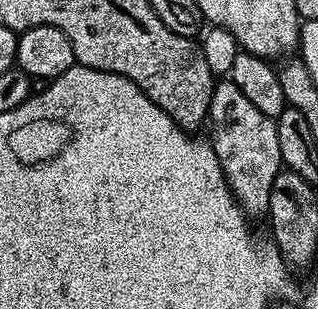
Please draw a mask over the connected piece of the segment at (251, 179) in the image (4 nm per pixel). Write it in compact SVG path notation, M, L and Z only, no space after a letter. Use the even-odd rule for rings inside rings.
M222 77L214 84L209 127L208 142L220 161L220 169L224 169L226 183L234 198L247 216L265 216L270 209L272 185L279 171L283 170L277 122L260 113L260 109L244 97L244 92L229 77Z

